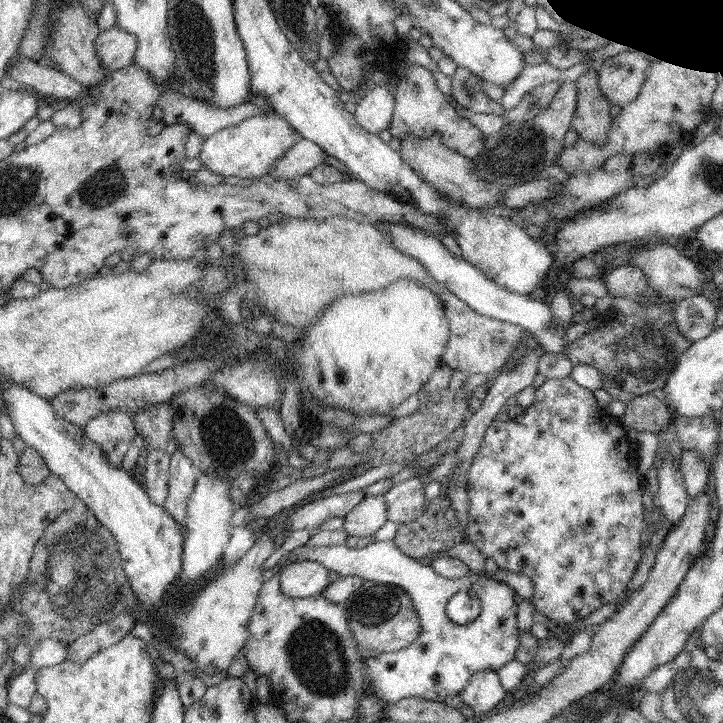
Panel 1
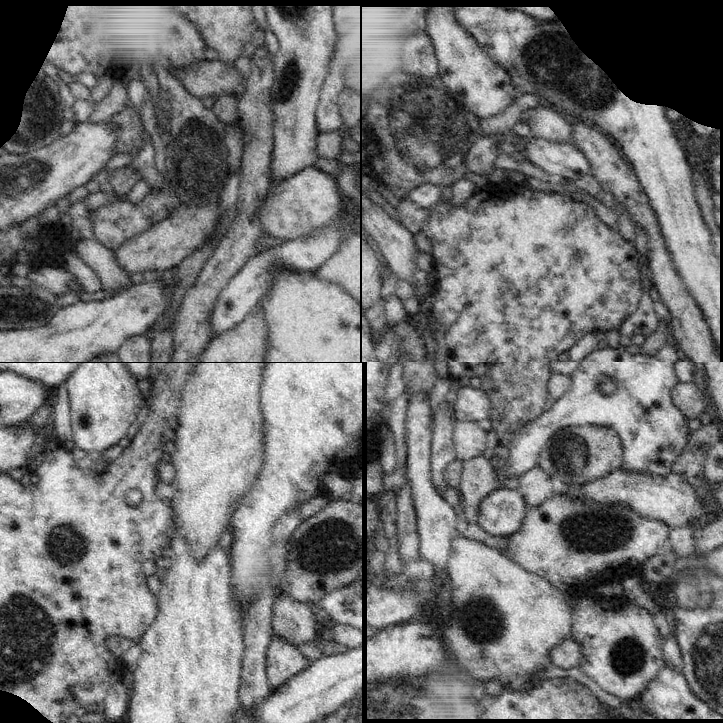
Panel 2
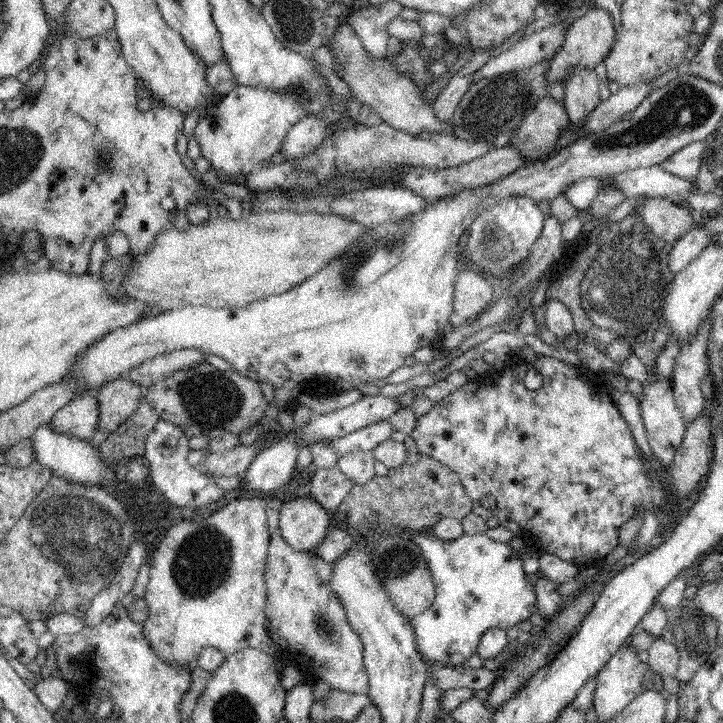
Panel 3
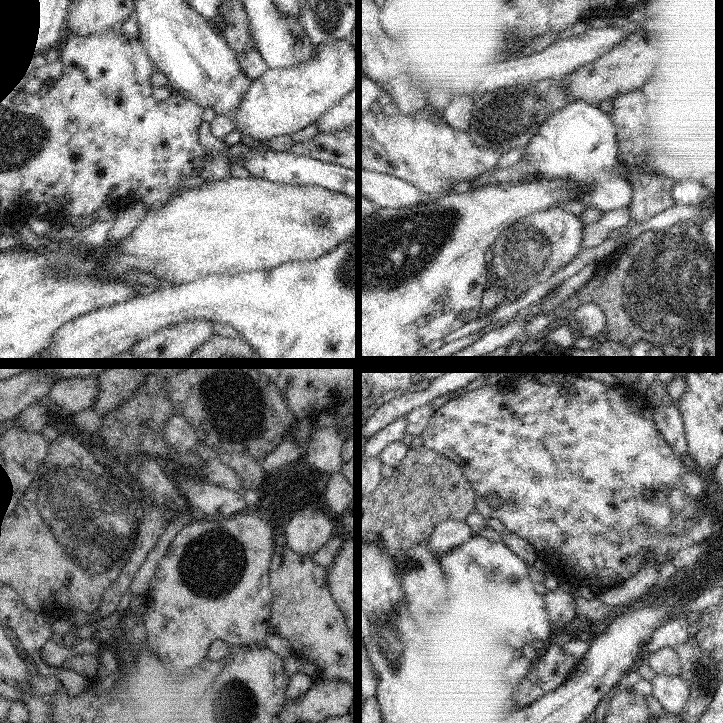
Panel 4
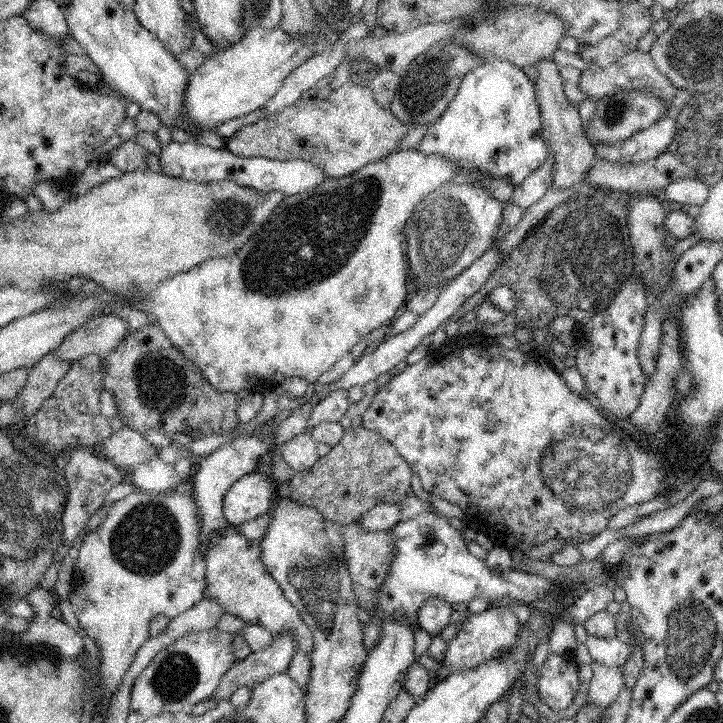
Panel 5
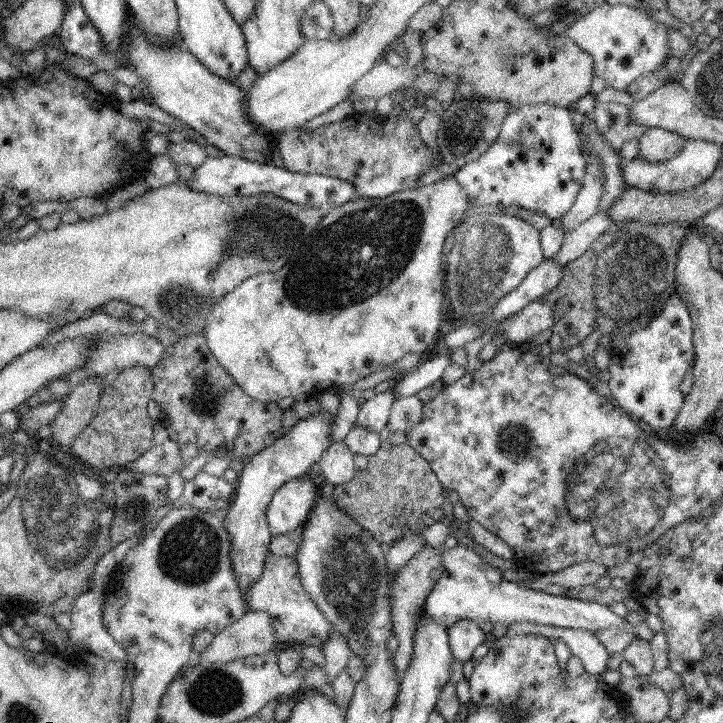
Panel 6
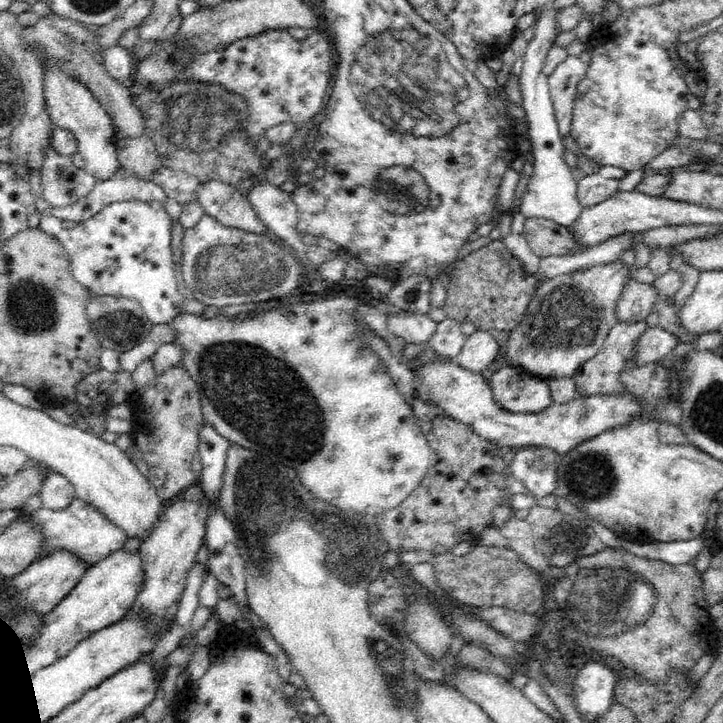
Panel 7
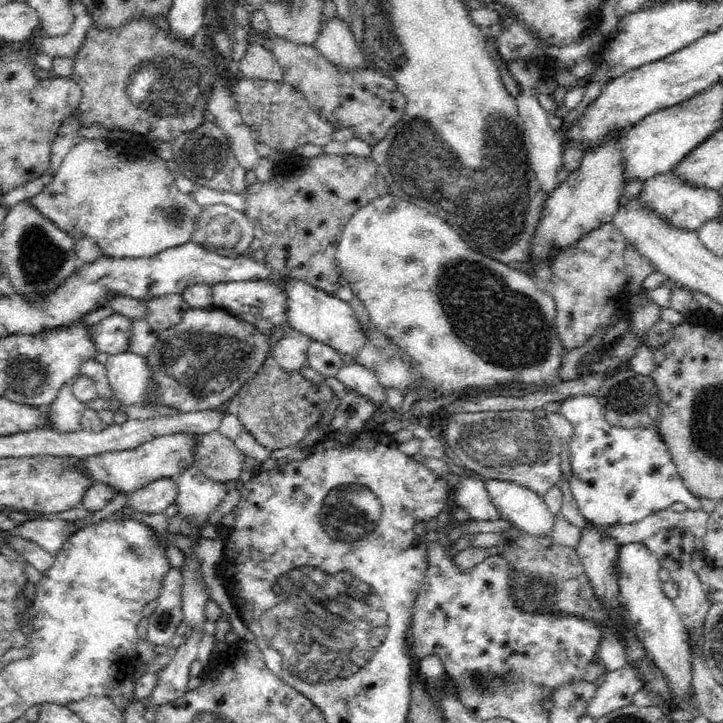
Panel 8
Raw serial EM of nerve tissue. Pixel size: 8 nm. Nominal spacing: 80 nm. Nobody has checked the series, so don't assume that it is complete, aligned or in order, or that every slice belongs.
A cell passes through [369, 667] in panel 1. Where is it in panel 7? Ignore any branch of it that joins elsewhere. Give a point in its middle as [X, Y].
[552, 193]

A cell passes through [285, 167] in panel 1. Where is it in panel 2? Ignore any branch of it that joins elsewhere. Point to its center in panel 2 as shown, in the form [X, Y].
[135, 353]

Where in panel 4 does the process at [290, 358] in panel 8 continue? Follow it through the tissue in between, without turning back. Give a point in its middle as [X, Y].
[367, 472]

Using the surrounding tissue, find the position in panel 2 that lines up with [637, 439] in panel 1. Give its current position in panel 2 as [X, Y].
[511, 176]

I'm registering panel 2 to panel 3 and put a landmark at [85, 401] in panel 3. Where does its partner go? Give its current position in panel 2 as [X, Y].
[273, 654]

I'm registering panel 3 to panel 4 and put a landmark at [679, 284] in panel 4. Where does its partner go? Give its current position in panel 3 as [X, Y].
[635, 278]

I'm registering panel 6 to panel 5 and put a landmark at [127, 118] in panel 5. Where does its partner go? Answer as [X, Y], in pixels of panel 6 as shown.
[168, 135]

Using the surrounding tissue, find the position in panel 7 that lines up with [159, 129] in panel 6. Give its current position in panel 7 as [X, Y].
[197, 624]

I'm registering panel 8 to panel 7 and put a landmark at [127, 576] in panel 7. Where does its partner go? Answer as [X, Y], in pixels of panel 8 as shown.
[647, 147]

